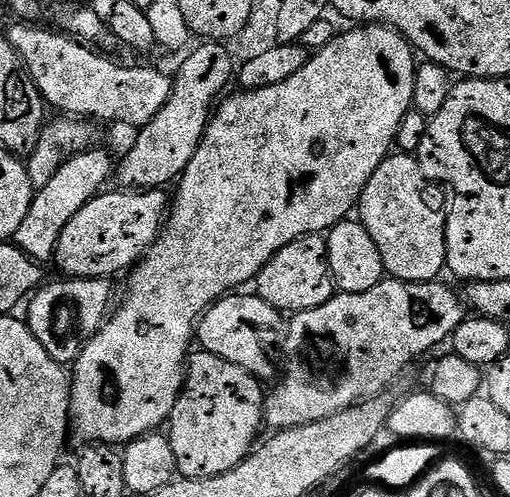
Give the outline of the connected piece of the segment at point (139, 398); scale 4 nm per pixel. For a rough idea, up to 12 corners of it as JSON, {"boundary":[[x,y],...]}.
{"boundary":[[342,30],[214,110],[71,367],[85,445],[164,428],[208,307],[361,202],[413,46]]}

